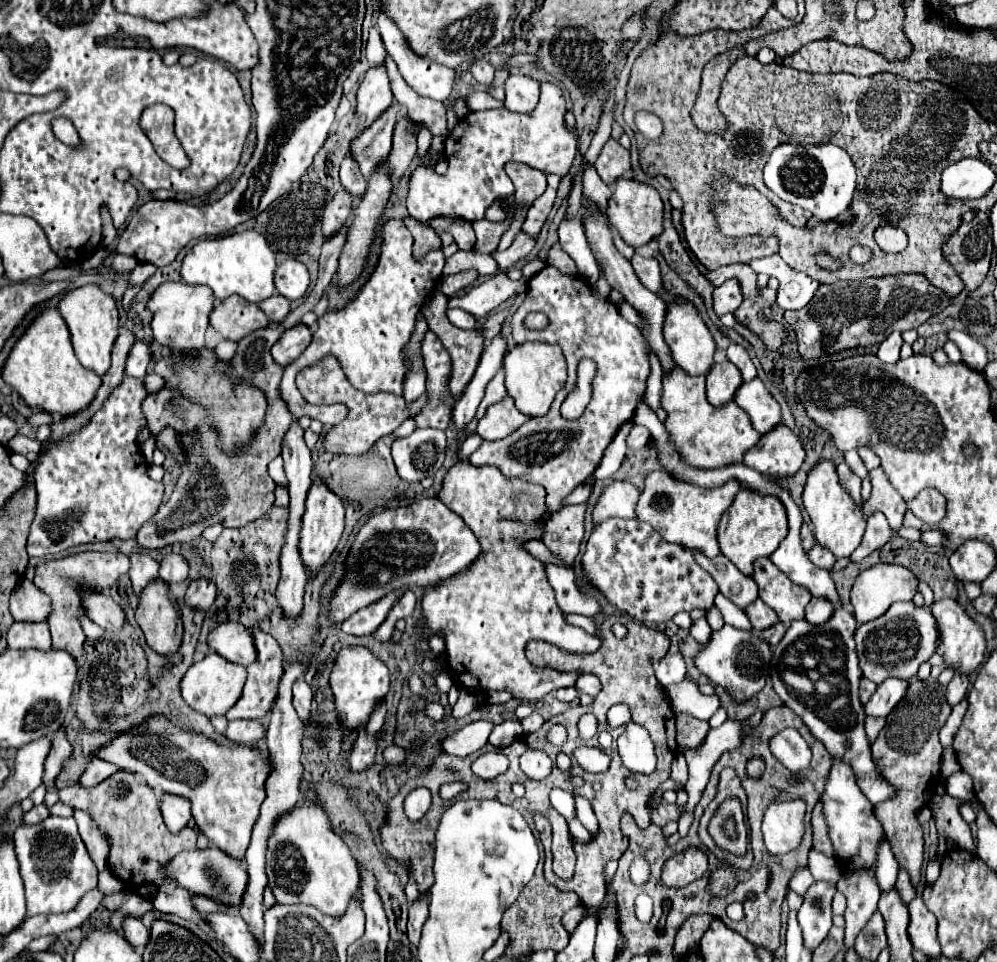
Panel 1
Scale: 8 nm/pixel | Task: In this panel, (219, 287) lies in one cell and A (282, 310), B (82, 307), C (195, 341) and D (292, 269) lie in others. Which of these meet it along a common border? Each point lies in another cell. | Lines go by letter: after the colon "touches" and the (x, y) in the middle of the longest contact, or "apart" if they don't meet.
A: touches (268, 298)
B: apart
C: touches (201, 284)
D: touches (273, 279)

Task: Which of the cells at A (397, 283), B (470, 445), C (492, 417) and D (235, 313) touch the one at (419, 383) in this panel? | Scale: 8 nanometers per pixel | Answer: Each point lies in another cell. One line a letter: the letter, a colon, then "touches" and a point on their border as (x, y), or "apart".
A: touches (408, 355)
B: apart
C: apart
D: apart

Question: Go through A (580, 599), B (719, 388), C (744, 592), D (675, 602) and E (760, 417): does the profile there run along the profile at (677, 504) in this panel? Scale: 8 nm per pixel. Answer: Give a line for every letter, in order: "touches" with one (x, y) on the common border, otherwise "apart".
A: apart
B: apart
C: touches (705, 555)
D: touches (662, 536)
E: apart

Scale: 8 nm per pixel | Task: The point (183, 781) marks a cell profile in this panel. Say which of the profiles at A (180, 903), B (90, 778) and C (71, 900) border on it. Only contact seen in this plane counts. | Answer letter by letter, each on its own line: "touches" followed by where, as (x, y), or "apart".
A: touches (141, 778)
B: touches (107, 761)
C: apart

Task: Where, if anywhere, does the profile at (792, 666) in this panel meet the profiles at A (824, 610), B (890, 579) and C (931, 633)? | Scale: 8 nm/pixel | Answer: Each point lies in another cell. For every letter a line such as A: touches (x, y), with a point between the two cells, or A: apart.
A: touches (822, 622)
B: touches (853, 616)
C: touches (856, 650)

